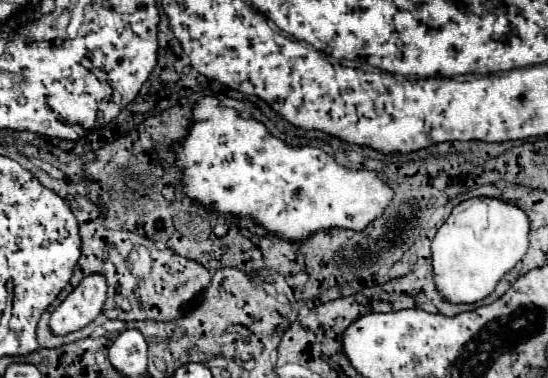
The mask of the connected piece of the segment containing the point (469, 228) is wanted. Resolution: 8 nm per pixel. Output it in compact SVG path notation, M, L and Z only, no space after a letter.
M492 196L460 202L432 240L436 288L454 304L470 304L486 298L498 280L526 254L528 236L530 218L516 202Z

